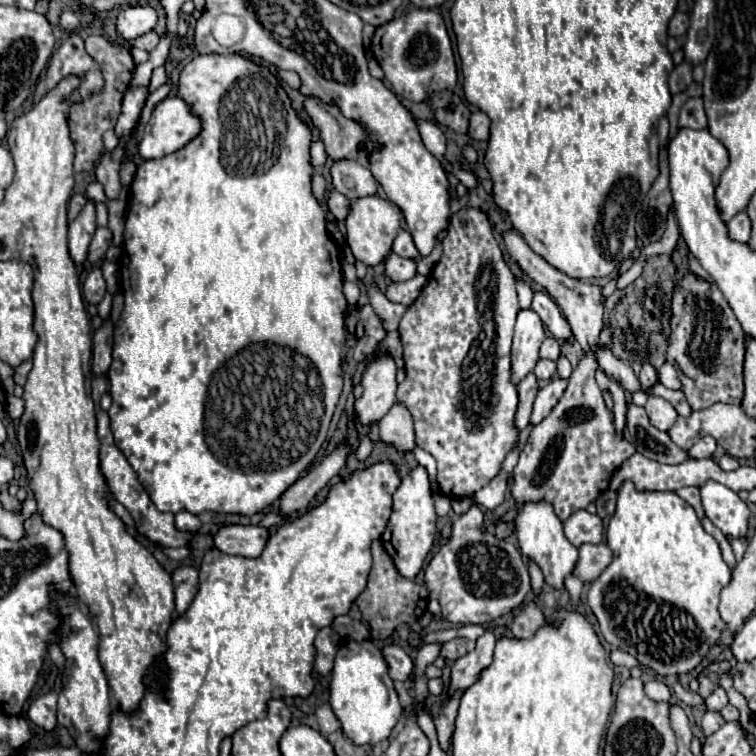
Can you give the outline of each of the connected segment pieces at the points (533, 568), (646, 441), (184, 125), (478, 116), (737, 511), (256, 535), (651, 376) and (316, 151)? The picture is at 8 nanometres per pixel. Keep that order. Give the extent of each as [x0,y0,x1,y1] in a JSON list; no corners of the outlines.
[[528,560,544,594],[626,406,690,464],[138,96,200,160],[468,110,490,140],[700,480,750,538],[214,526,270,558],[638,364,658,388],[312,140,326,166]]

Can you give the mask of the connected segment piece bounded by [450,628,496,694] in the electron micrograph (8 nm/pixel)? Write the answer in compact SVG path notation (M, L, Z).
M486 628L486 632L476 640L474 652L470 652L468 656L462 656L454 662L450 694L454 694L456 690L466 690L468 686L472 686L478 680L480 670L484 670L492 662L494 642L496 642L494 630Z

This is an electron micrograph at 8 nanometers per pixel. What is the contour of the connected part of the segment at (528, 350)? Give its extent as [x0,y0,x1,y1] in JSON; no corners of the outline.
[512,308,544,384]

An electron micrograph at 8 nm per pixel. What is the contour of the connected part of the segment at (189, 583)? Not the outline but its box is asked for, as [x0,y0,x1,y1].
[172,568,198,618]

